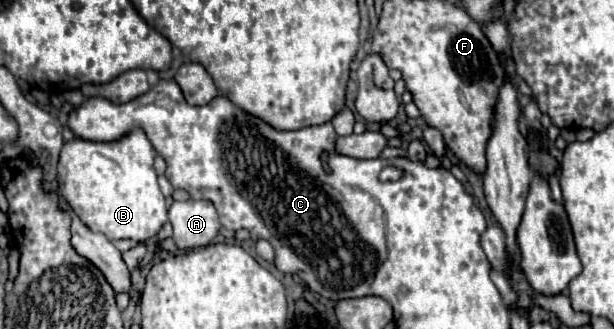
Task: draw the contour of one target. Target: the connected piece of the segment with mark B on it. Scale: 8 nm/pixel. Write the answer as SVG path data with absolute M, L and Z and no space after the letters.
M134 130L116 142L88 142L80 138L66 142L58 160L58 184L60 184L60 194L68 200L76 216L92 232L100 232L108 240L132 238L144 242L156 236L158 230L168 220L166 200L160 192L154 172L154 146L144 134L144 130Z

